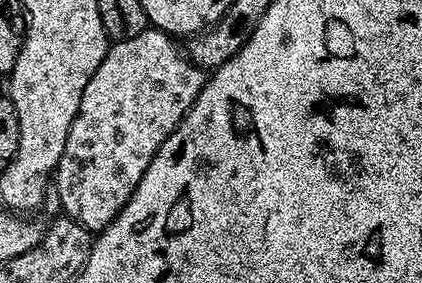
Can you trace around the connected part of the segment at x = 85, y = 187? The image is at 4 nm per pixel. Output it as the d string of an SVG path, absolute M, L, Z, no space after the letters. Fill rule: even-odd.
M146 29L139 37L116 40L99 69L95 69L95 77L87 81L87 89L83 89L79 113L75 113L75 121L71 121L67 145L63 145L63 157L59 157L51 183L54 188L57 186L57 199L65 210L62 212L90 233L100 233L121 212L147 165L151 165L159 145L167 141L203 89L206 72L194 65L188 54L173 43L176 42L164 31L156 29Z

